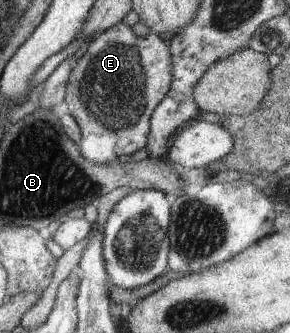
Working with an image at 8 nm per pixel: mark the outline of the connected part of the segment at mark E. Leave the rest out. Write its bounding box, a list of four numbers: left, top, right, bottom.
[64,21,171,163]

